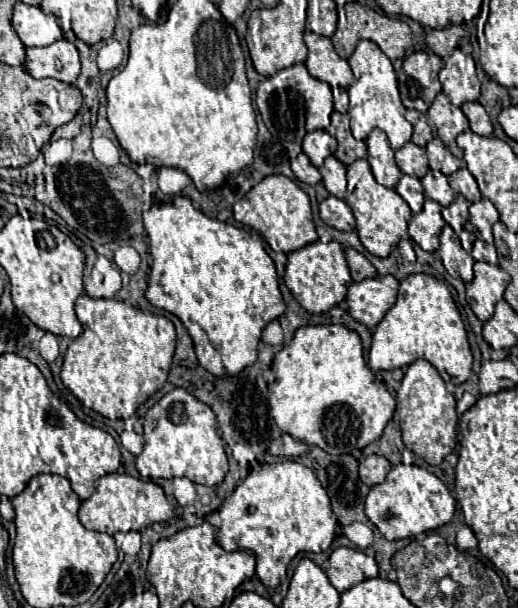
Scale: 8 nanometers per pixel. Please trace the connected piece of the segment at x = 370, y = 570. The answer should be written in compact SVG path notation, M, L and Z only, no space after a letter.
M337 548L329 558L327 578L337 588L337 592L345 592L351 586L377 576L375 558L367 556L355 548Z

